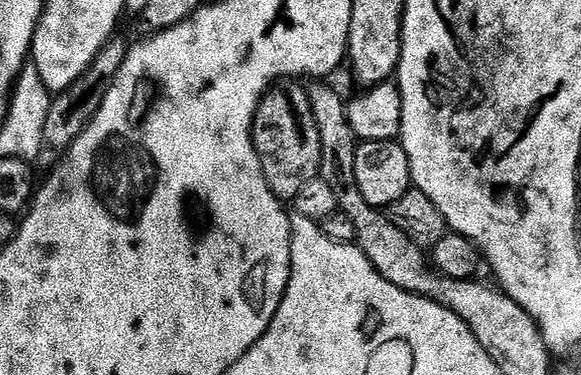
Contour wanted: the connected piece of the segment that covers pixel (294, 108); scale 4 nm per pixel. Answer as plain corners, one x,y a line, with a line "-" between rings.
281,79
264,92
254,115
252,142
262,163
266,183
275,197
294,199
310,179
317,177
322,159
322,139
303,84

